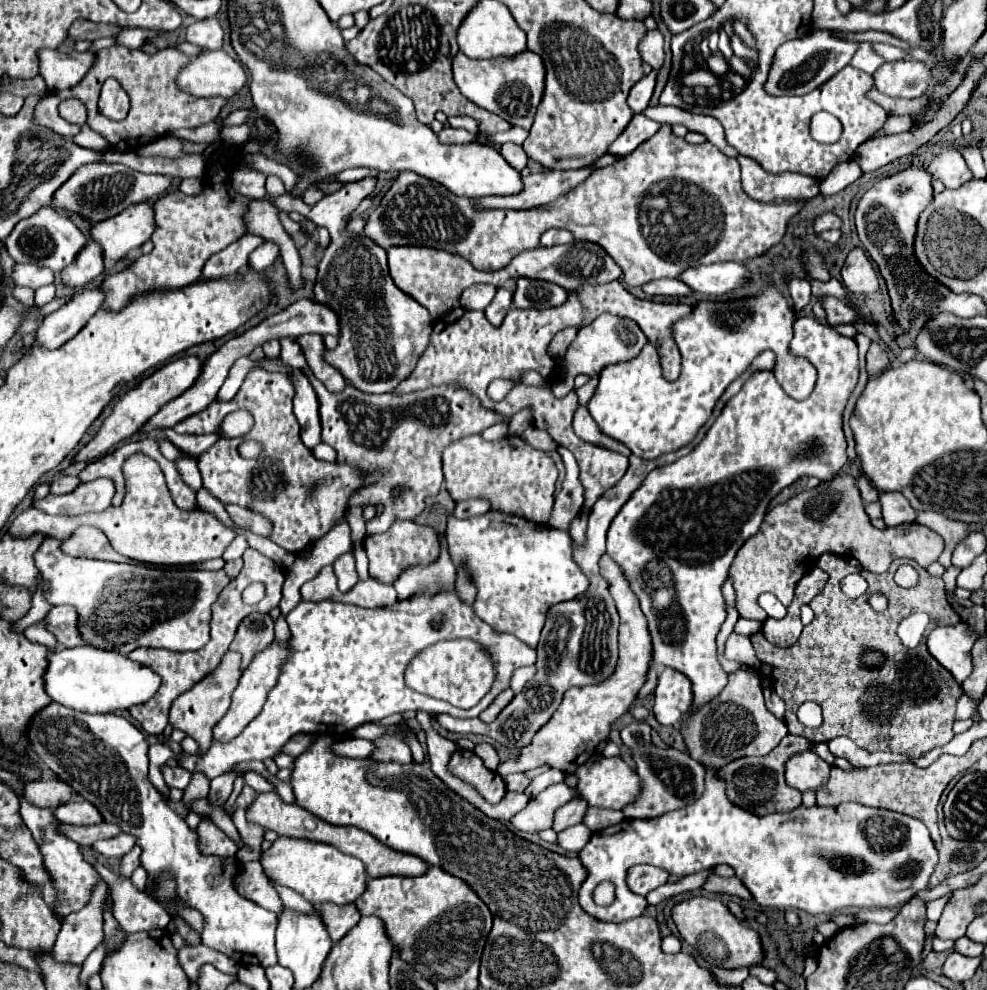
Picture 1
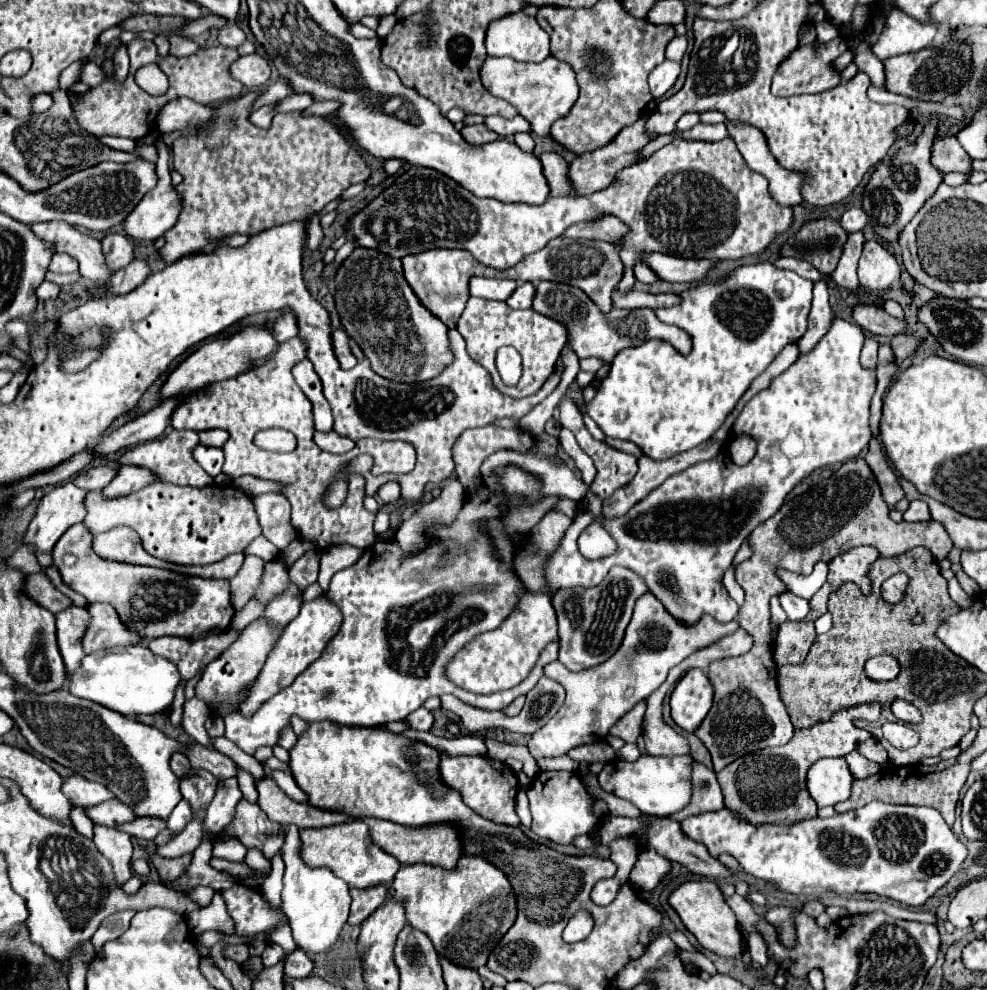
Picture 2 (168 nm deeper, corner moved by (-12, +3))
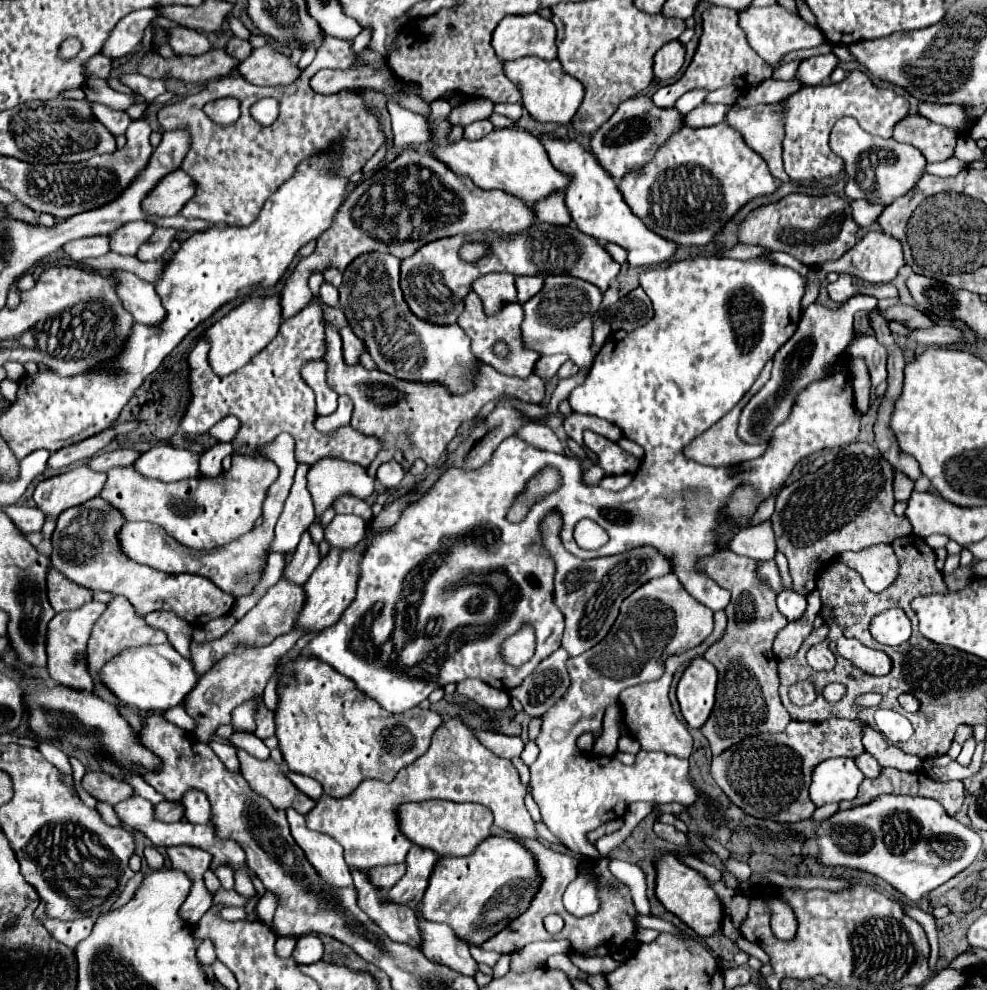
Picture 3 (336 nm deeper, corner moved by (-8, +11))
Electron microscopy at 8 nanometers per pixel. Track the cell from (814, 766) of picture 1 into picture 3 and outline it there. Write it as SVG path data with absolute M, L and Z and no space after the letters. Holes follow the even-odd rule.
M834 757L834 759L826 759L822 763L816 765L816 769L812 771L812 785L810 785L810 797L814 801L816 807L824 805L824 803L840 803L842 799L854 799L858 793L858 785L862 783L864 775L862 771L856 767L854 759L850 757Z

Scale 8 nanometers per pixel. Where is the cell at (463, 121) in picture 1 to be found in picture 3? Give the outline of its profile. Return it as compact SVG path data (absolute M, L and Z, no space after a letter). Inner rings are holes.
M500 103L500 105L494 105L494 113L510 117L512 121L518 121L522 115L522 105L520 103Z

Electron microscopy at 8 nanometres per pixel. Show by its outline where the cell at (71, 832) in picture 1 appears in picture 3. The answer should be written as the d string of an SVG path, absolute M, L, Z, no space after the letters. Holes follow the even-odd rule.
M172 801L158 803L158 805L154 805L154 819L162 821L162 823L180 821L180 819L184 819L184 807L180 803L172 803Z

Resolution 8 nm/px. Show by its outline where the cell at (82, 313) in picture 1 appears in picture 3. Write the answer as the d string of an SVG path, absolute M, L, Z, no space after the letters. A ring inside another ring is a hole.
M156 227L154 235L144 243L144 247L138 249L136 259L140 261L158 261L162 259L162 255L166 253L166 249L170 247L170 241L174 239L178 231L176 229L164 229L164 227Z

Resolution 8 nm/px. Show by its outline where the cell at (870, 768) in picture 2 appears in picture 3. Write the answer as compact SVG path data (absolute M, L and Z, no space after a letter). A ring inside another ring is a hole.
M864 751L862 755L858 755L858 757L854 757L854 761L856 761L858 769L860 769L868 779L874 779L876 775L880 775L880 765L878 765L878 761L876 761L872 755L868 755L866 751Z

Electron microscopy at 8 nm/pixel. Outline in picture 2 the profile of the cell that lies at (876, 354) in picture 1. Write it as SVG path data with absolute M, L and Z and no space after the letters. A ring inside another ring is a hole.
M896 335L892 339L892 349L896 353L896 363L902 363L906 357L912 357L918 349L920 341L914 337L914 335Z

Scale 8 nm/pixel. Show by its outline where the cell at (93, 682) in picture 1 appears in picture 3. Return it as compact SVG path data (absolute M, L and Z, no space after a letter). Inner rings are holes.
M170 643L130 647L114 655L98 673L100 683L124 705L142 711L166 711L176 707L196 685L196 673L188 659L184 659Z

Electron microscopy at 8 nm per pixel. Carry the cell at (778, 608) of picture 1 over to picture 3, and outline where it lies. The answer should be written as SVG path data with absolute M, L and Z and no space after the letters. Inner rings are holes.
M782 591L776 601L778 601L780 613L786 615L788 621L794 621L806 609L806 597L804 595L798 595L796 591Z

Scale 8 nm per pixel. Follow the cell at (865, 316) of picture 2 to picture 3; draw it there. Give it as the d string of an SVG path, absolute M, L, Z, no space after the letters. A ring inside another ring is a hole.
M898 303L898 305L890 307L890 309L884 309L884 311L880 311L880 309L876 309L876 311L878 311L888 323L890 323L890 321L896 321L896 323L902 323L904 327L908 327L908 329L934 325L922 311L918 311L916 307L902 305L902 303Z

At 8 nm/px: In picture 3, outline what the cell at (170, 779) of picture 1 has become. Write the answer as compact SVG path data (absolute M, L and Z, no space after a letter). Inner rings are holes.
M198 789L186 791L182 797L182 805L186 809L186 819L190 823L200 823L200 825L210 823L210 803L202 791Z

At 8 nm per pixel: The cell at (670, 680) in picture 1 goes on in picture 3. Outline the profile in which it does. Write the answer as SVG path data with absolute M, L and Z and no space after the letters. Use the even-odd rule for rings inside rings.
M704 657L694 659L688 669L682 673L676 697L680 703L680 711L690 727L702 727L708 719L716 693L716 669Z

